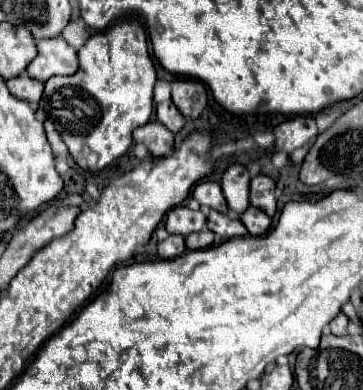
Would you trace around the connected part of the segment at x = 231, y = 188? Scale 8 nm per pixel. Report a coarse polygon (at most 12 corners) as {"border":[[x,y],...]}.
{"border":[[230,165],[222,175],[222,193],[232,211],[250,207],[250,173]]}

